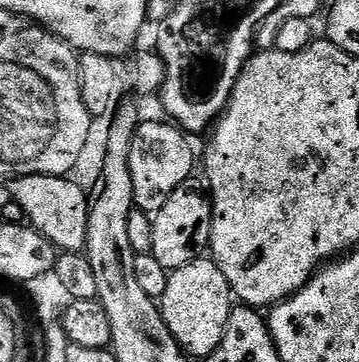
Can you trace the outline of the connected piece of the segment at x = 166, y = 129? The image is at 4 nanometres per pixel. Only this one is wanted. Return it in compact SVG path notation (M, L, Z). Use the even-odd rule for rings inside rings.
M139 121L138 129L134 131L132 152L128 152L134 205L151 216L168 204L168 196L172 196L172 192L191 181L190 173L194 170L191 135L177 125L166 122Z

